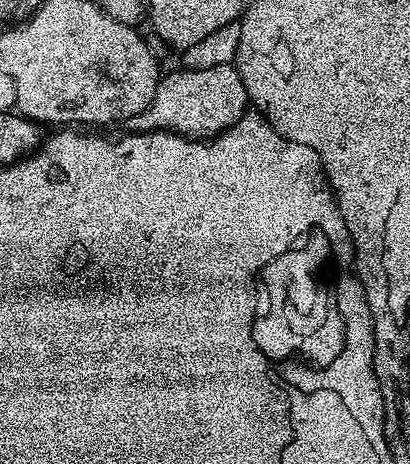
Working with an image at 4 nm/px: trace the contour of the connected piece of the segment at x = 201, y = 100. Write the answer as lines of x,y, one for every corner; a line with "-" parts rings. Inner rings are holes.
234,65
212,66
192,70
185,66
166,73
159,79
152,102
140,114
121,121
126,132
148,133
155,131
177,132
190,139
211,139
232,127
249,107
247,90

